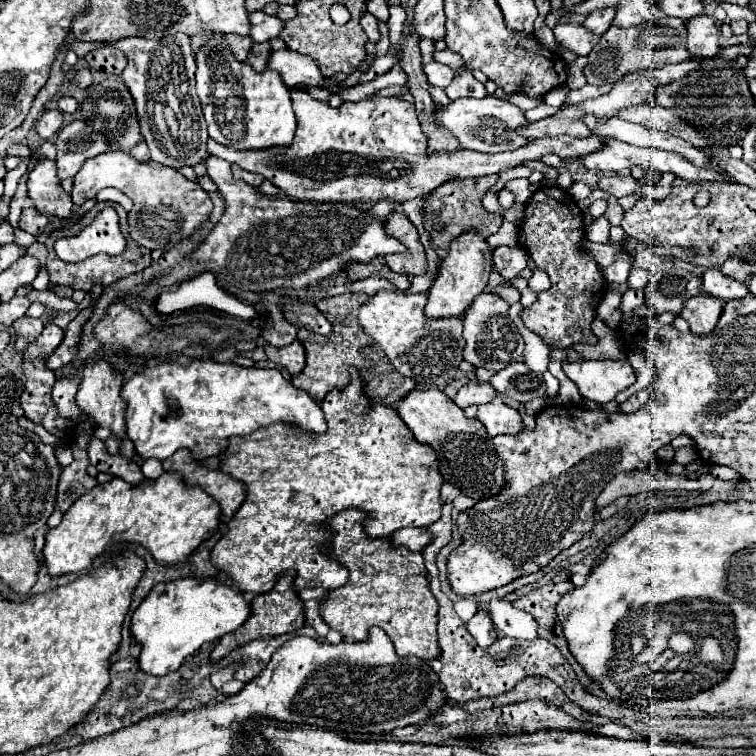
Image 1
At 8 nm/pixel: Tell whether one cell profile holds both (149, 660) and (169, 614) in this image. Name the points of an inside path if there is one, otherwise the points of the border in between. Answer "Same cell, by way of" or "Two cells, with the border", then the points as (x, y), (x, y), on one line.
Same cell, by way of (160, 637)

